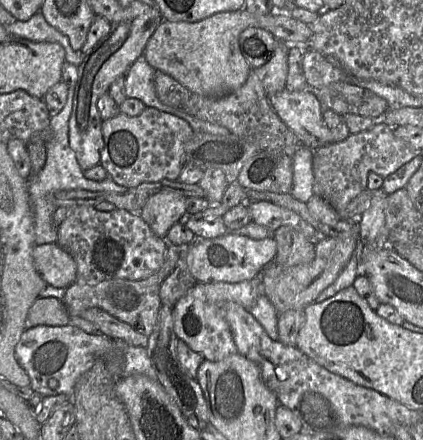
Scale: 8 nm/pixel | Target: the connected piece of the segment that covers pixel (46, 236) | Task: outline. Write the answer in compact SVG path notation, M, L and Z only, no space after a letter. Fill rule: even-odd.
M68 86L68 95L63 109L53 113L50 118L49 136L45 141L46 161L44 167L37 173L33 173L28 180L28 191L34 212L34 245L56 243L57 230L53 222L53 214L57 207L52 203L52 193L61 190L84 189L88 191L101 191L113 193L125 193L128 188L117 184L110 176L102 181L87 179L81 169L75 152L68 141L69 118L72 112L75 89Z

